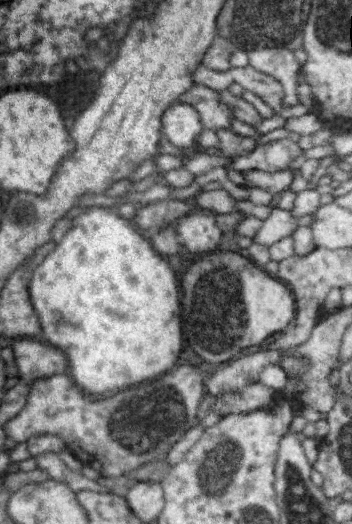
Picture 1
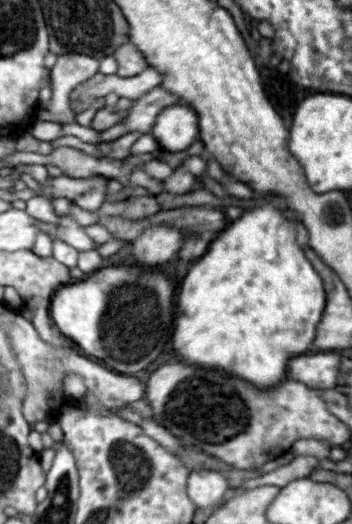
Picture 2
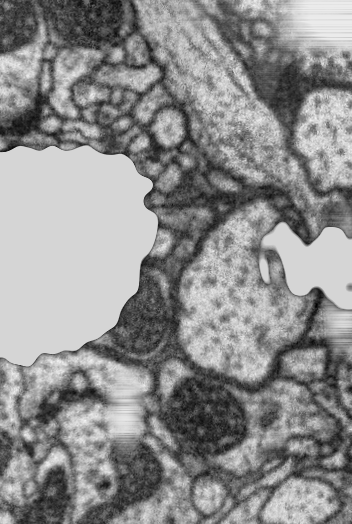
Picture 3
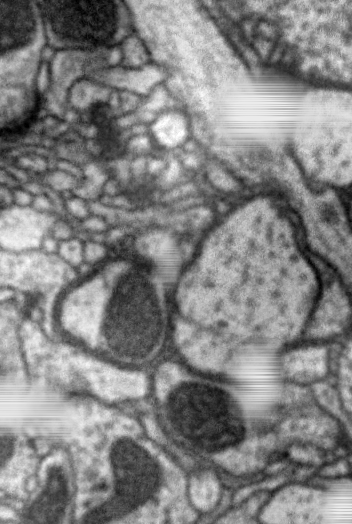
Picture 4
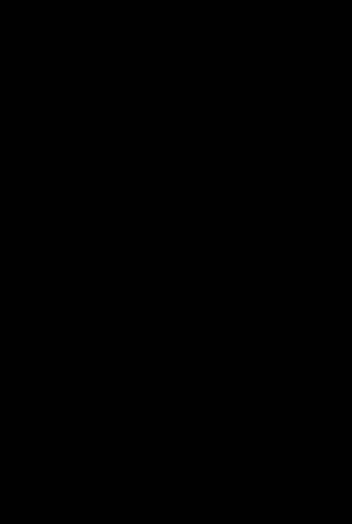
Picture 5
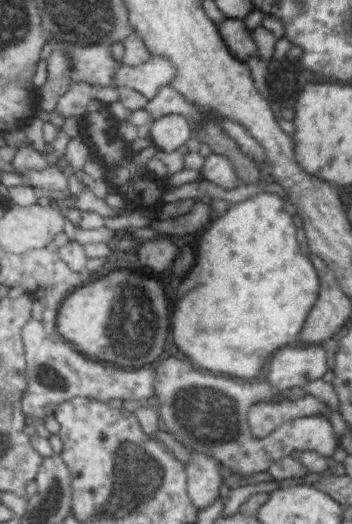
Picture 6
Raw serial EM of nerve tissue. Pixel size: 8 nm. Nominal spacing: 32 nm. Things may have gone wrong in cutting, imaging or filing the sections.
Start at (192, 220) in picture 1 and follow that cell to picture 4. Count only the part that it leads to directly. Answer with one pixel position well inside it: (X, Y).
(155, 246)

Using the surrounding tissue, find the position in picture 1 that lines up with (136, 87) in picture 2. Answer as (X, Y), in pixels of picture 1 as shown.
(213, 81)

